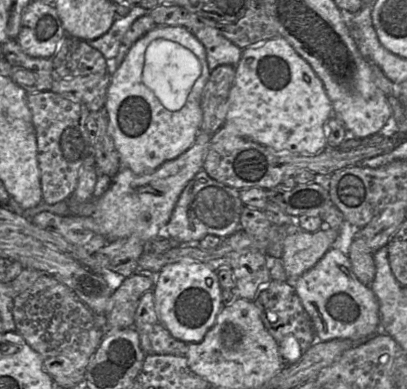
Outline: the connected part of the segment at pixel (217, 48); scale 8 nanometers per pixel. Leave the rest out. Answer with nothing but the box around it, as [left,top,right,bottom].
[190,27,243,71]

